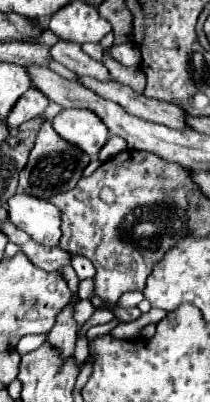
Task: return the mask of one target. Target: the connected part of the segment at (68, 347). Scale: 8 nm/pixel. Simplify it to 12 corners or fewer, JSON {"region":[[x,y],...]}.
{"region":[[72,303],[56,317],[48,345],[62,359],[74,355],[78,325],[72,319]]}

